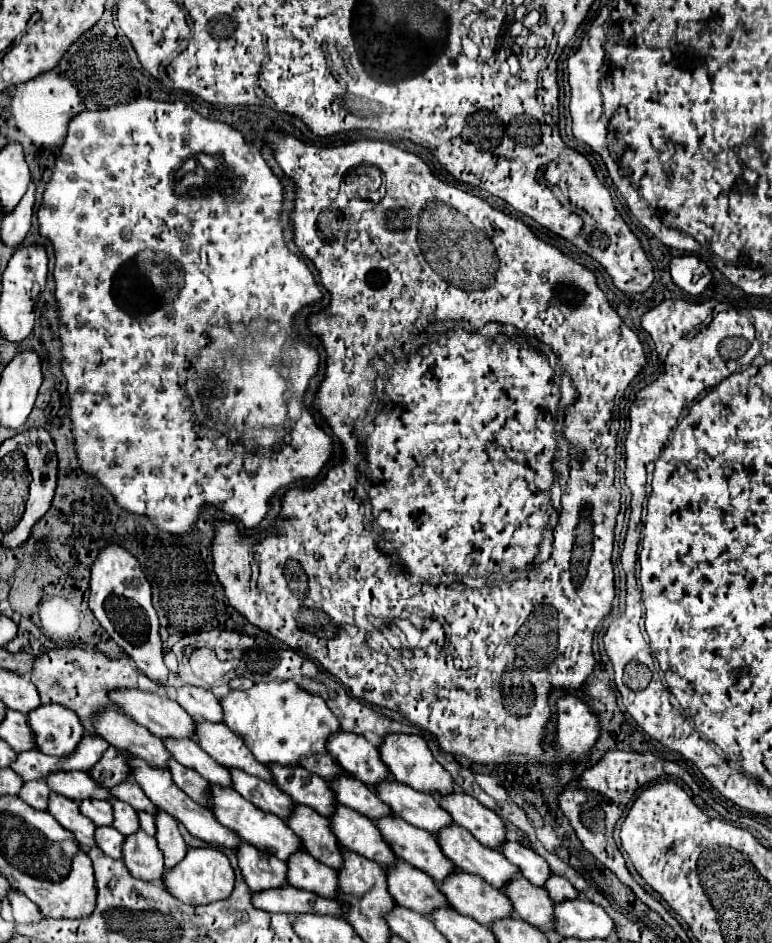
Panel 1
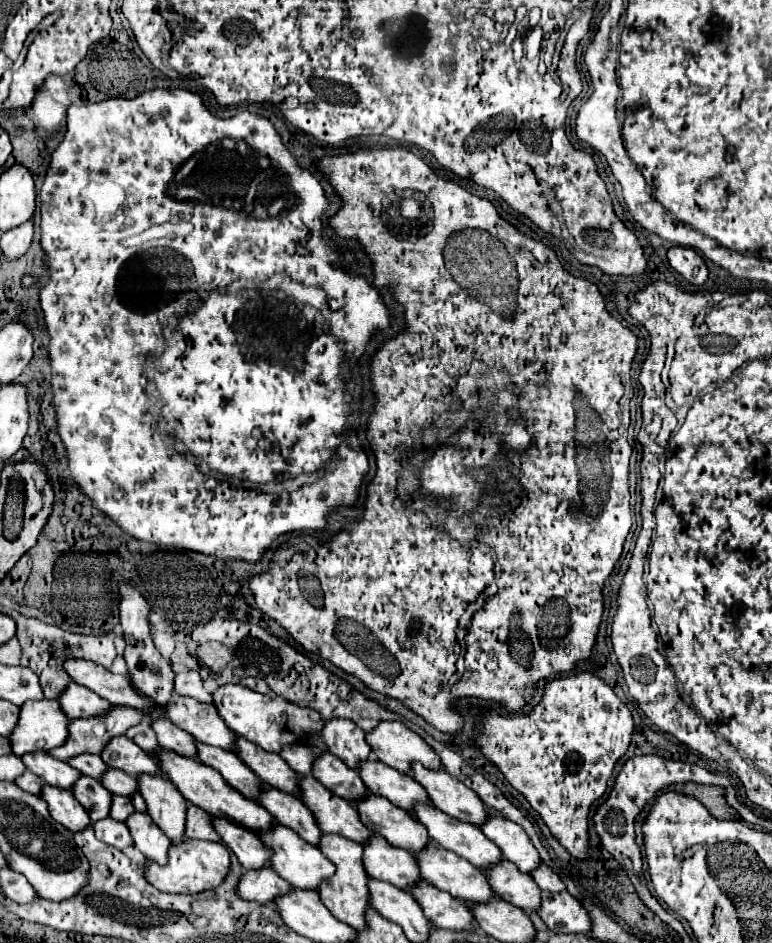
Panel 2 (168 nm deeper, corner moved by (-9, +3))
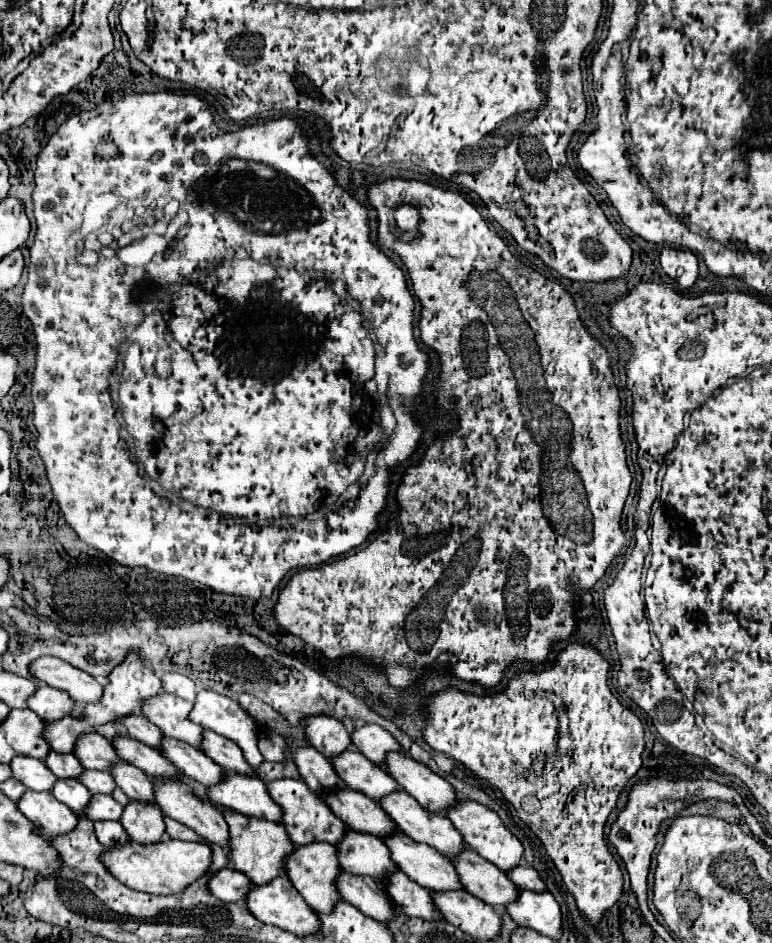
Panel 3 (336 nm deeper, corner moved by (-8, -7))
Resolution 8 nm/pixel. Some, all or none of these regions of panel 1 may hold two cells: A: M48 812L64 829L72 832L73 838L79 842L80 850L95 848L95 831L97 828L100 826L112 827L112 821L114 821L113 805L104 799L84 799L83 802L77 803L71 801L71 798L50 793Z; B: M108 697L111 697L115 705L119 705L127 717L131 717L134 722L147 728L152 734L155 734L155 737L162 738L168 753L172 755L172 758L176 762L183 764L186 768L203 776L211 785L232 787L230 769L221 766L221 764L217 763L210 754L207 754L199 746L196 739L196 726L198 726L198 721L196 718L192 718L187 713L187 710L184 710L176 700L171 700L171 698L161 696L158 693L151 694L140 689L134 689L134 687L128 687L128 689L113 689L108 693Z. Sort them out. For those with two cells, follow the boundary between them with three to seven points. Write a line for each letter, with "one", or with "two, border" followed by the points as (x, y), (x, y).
A: two, border (79, 803), (78, 808), (80, 811), (98, 826)
B: two, border (195, 739), (190, 737), (179, 739), (168, 737), (164, 741)

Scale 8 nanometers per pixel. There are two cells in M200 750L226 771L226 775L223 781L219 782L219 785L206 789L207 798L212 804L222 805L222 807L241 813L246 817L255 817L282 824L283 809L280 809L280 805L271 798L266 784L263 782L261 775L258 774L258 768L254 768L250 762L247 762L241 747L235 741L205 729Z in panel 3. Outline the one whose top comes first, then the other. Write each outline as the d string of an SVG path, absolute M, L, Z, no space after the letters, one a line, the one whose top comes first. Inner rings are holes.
M205 729L200 750L225 769L226 774L235 773L247 777L259 775L258 768L254 768L250 762L247 762L241 747L235 741L214 733L214 731Z
M226 774L219 785L206 789L206 795L212 804L222 805L246 817L282 824L283 809L271 798L261 775L247 777Z

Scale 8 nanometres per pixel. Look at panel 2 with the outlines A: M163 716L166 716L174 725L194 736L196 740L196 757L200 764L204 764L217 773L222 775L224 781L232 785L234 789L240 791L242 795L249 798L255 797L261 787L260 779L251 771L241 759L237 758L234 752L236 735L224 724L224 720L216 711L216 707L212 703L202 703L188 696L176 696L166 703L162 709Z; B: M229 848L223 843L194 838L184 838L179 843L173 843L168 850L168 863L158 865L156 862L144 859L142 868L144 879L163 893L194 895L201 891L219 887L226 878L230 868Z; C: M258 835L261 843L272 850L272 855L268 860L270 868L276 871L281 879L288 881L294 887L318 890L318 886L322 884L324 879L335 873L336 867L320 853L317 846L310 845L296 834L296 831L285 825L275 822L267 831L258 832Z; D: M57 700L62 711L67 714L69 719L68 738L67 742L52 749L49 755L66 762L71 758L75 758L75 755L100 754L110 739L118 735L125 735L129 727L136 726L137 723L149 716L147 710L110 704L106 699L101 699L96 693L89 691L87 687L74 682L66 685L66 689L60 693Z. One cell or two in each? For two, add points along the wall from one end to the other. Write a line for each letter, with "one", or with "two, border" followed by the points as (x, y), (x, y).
A: two, border (197, 742), (220, 746), (226, 750), (233, 751)
B: one
C: one
D: two, border (111, 704), (110, 708), (102, 714), (95, 714), (92, 717), (71, 718), (69, 720)

